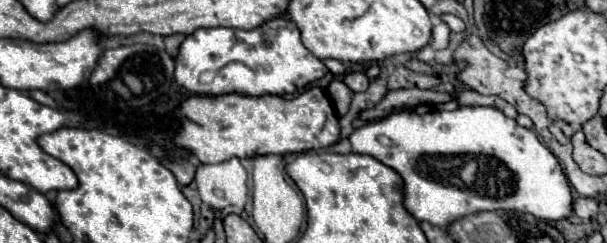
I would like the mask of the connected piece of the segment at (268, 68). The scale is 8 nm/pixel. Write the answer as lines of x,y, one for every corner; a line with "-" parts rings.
284,16
268,20
266,24
254,30
236,30
236,28
200,28
186,36
180,44
178,56
174,58
176,70
174,78
180,86
194,94
246,94
246,96
264,96
264,94
294,94
306,84
320,80
328,68
318,60
300,40
300,30
296,24

